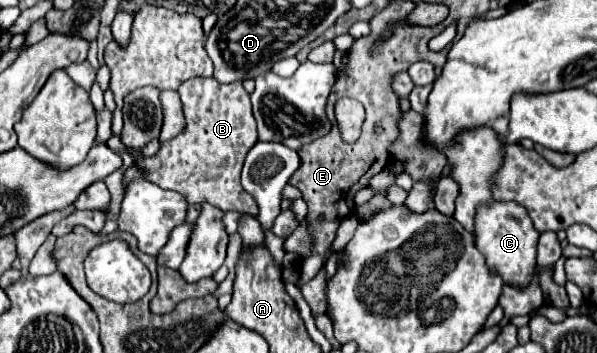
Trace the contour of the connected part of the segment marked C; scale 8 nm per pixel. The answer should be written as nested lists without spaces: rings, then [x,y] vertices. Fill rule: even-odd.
[[[485,202],[477,206],[475,214],[475,244],[485,256],[489,268],[493,268],[507,284],[523,286],[531,280],[537,258],[539,232],[533,228],[529,214],[517,202]]]

